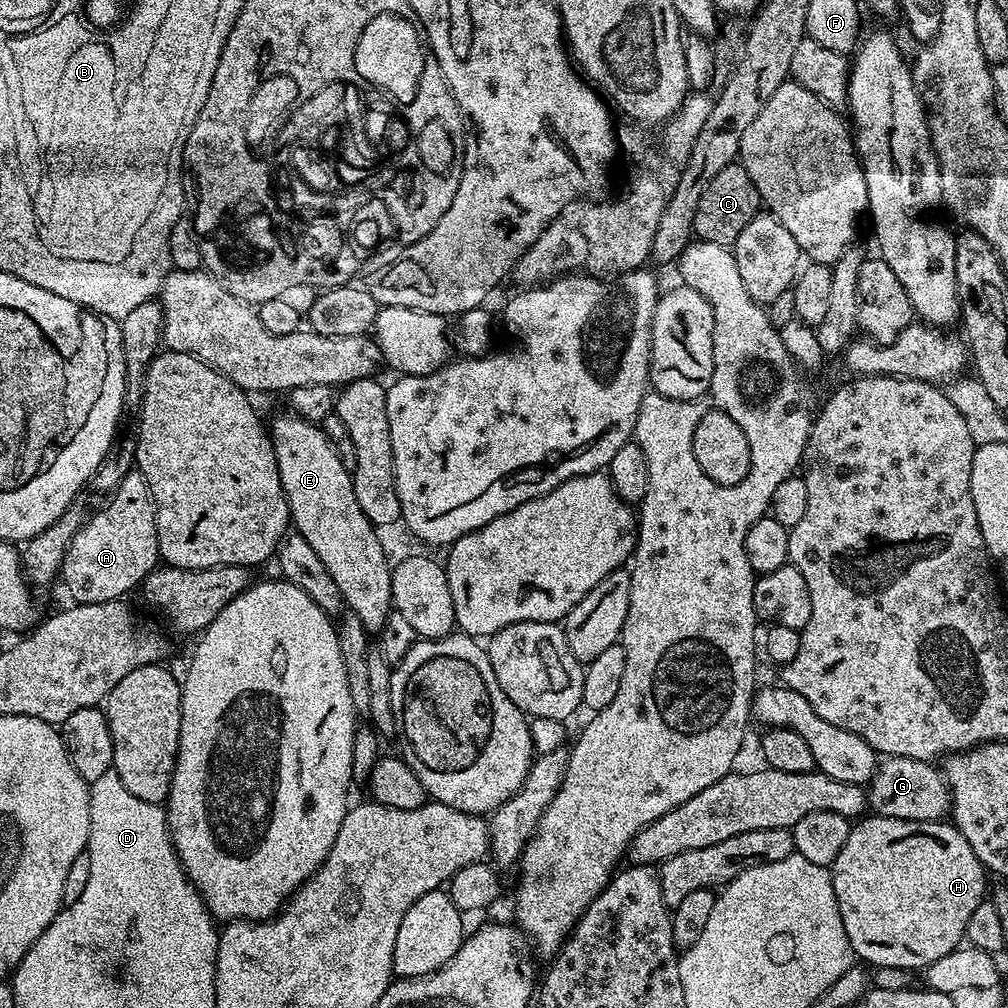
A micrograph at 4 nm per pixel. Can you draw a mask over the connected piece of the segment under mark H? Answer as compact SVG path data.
M868 814L859 822L852 824L852 833L846 838L846 846L842 846L842 850L838 850L838 858L830 865L832 874L832 885L834 886L834 898L838 902L838 910L842 914L842 926L846 926L846 938L850 938L850 946L853 953L857 957L860 956L865 960L865 965L871 966L873 969L880 967L902 967L909 970L925 970L930 967L932 963L938 962L940 958L945 958L946 955L961 947L962 941L965 939L964 931L966 930L966 922L970 922L970 914L974 914L974 910L978 910L978 906L986 899L986 888L984 892L984 876L986 877L986 869L980 863L979 858L974 854L974 850L970 850L970 842L966 842L966 838L962 838L962 834L957 828L948 822L937 822L935 820L899 820L898 818L886 818L885 816L878 816L875 814Z

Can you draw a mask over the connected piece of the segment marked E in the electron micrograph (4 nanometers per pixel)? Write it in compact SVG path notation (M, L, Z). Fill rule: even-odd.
M287 415L278 417L273 424L270 424L270 435L278 462L282 490L288 500L291 523L295 531L300 532L302 538L306 538L306 542L310 542L314 554L322 558L322 566L330 570L330 578L334 578L347 611L358 614L358 618L362 618L362 626L367 628L369 633L379 633L384 627L389 612L393 611L391 594L393 569L383 554L382 547L379 546L374 525L366 518L366 514L362 514L362 506L358 506L358 498L354 498L352 473L346 466L342 466L326 434L317 425L298 415Z

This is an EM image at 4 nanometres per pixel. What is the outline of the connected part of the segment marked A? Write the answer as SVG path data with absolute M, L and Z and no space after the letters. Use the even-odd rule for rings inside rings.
M139 470L126 473L122 482L106 503L95 509L87 522L74 534L70 546L66 550L62 581L68 587L71 598L77 604L93 604L94 602L110 602L127 597L131 588L139 589L144 579L158 567L160 547L156 533L156 508L152 504L152 495L148 489L146 478Z

